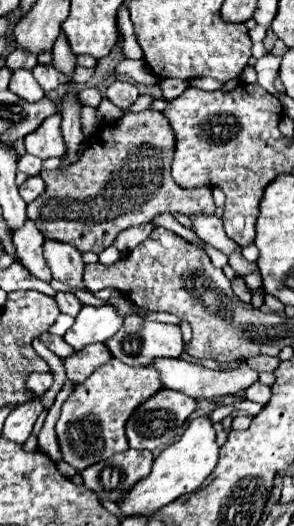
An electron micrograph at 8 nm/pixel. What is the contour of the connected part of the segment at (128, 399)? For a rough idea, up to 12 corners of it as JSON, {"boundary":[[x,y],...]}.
{"boundary":[[104,363],[62,405],[76,471],[126,451],[124,423],[162,385],[152,367]]}

